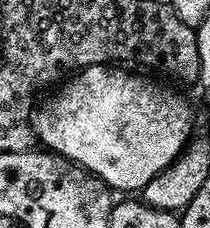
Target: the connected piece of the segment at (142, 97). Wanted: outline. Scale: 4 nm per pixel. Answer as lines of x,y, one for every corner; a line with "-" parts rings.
91,64
89,68
79,69
71,78
65,79
49,100
41,104
39,101
30,117
32,130
47,151
64,156
93,172
109,189
121,188
124,194
135,193
132,192
135,188
136,191
143,190
155,176
180,157
194,136
191,106
174,89
167,88
172,86
159,82
164,83
124,66

